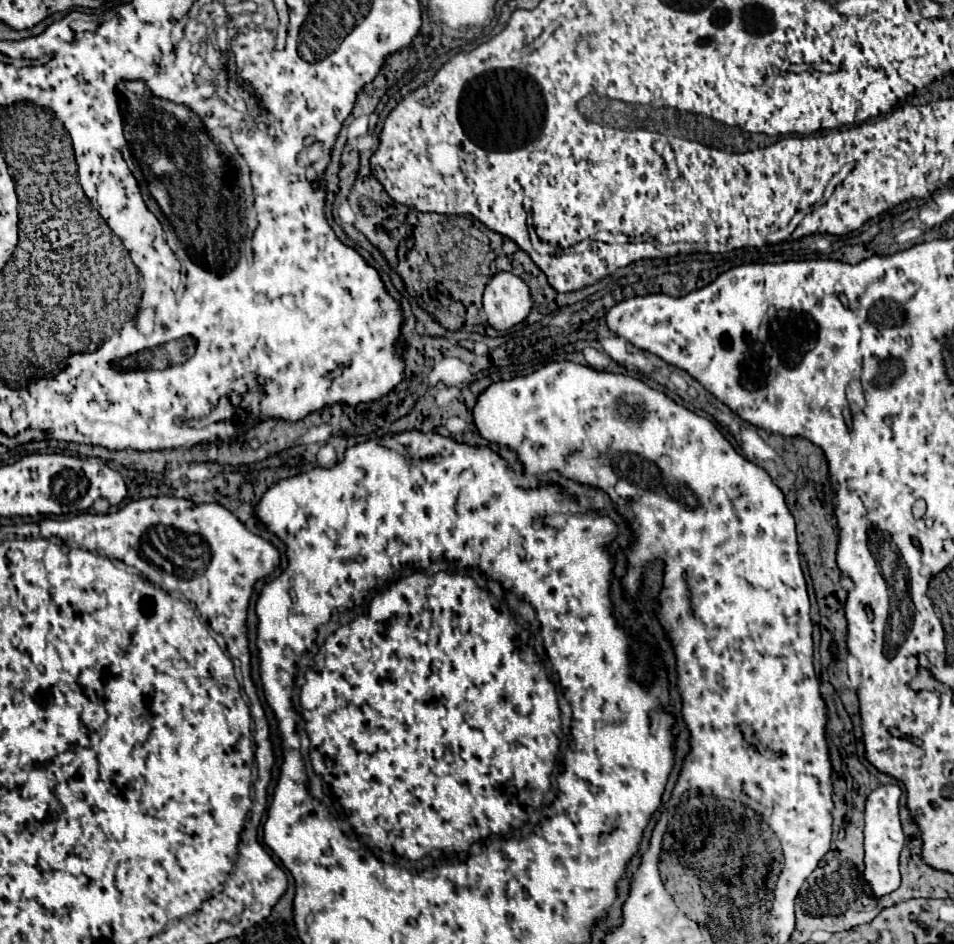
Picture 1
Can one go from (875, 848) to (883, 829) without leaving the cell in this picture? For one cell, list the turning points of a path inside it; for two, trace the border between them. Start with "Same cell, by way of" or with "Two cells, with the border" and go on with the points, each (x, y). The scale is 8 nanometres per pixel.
Same cell, by way of (875, 839)

